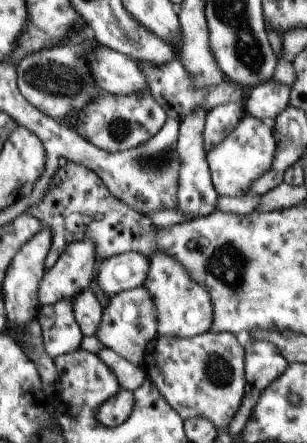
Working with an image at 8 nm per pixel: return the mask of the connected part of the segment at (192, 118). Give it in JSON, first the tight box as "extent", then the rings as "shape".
{"extent":[175,108,219,219],"shape":[[[199,108],[199,110],[193,110],[189,116],[183,116],[178,122],[176,152],[177,160],[179,160],[179,180],[177,180],[177,206],[175,206],[175,209],[193,219],[215,211],[215,202],[219,197],[210,179],[202,145],[205,115],[206,111]]]}

